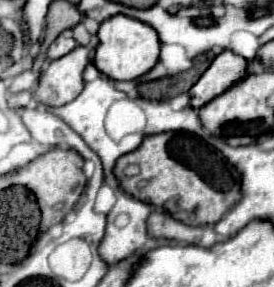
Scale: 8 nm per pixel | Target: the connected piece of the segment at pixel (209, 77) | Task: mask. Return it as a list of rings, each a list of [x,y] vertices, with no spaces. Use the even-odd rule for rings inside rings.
[[[222,52],[214,58],[210,68],[200,76],[200,80],[188,90],[190,106],[202,108],[212,98],[220,96],[224,90],[228,90],[232,84],[236,84],[240,78],[244,78],[250,72],[250,62],[234,52]]]

